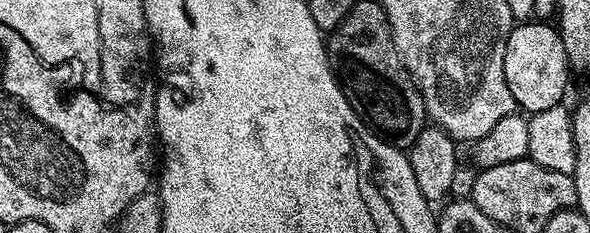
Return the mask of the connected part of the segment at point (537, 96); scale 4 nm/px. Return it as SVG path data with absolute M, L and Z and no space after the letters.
M524 20L513 25L510 36L506 40L506 56L504 57L504 71L506 84L510 88L510 96L514 96L517 107L529 115L546 112L546 108L554 108L565 101L564 93L568 90L568 70L570 63L568 53L559 29L544 20Z

